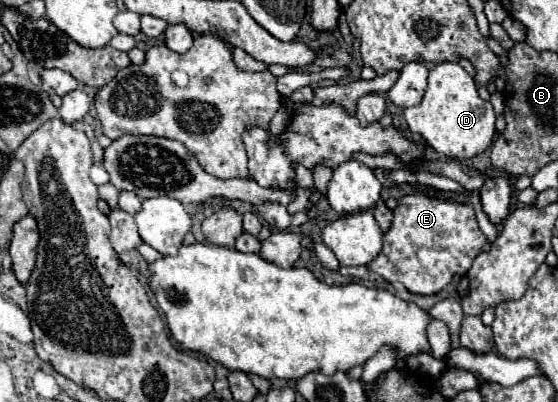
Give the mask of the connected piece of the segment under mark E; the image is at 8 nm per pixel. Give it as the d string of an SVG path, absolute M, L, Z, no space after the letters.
M413 193L401 197L393 213L393 225L383 235L383 249L369 263L369 269L389 283L403 283L417 295L433 295L447 287L455 275L465 275L487 243L487 237L477 227L471 205Z

